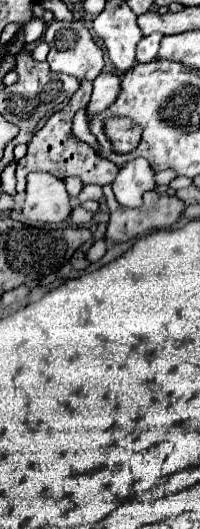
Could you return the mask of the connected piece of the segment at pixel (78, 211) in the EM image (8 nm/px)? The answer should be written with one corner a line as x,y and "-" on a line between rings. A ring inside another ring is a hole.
81,206
73,208
73,212
71,212
71,222
73,222
73,224
77,224
77,226
83,226
83,224
91,222
91,218
93,218
93,214
91,214
91,212
87,212
87,210
85,210
85,208
81,208

